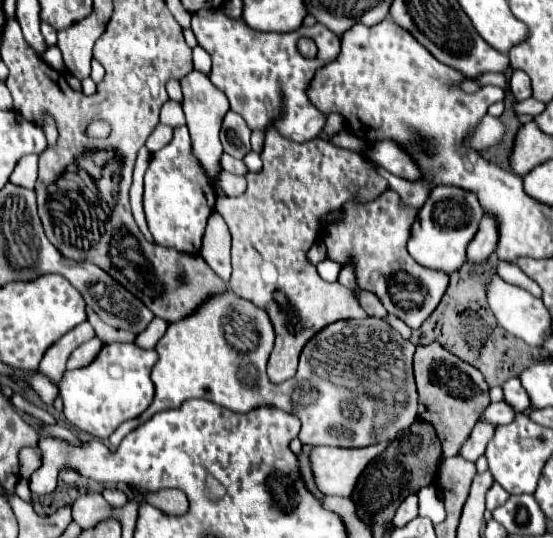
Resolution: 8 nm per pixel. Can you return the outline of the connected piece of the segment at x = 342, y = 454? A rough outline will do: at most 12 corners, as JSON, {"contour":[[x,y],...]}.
{"contour":[[314,447],[324,495],[352,495],[358,475],[386,447]]}

